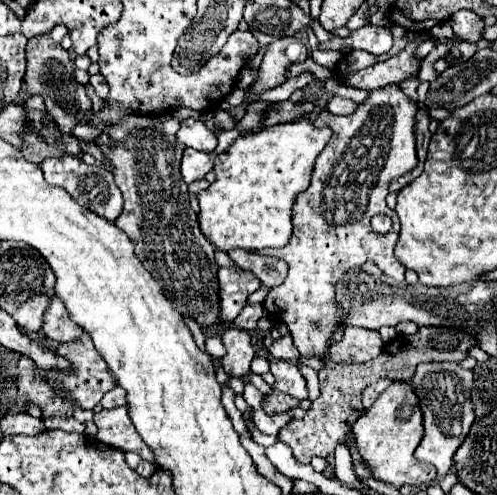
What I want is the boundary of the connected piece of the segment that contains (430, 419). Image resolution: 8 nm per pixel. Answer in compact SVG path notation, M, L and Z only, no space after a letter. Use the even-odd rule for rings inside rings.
M419 363L411 383L421 397L421 409L425 417L425 435L415 451L415 457L433 465L437 469L437 479L443 479L455 465L453 457L467 439L475 421L473 405L469 401L469 393L473 389L473 371L461 369L457 363Z

